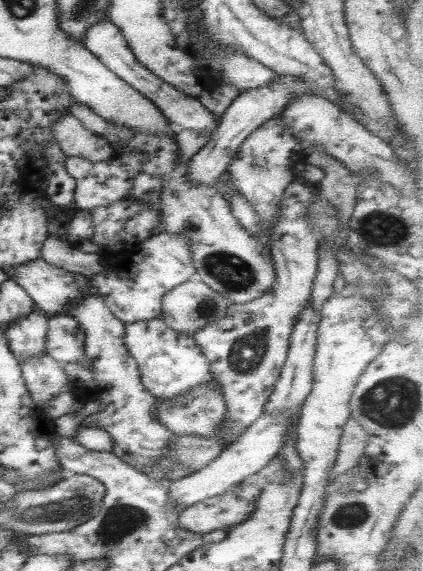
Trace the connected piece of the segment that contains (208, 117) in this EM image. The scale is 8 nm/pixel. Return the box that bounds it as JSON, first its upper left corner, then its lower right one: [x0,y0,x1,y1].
[82,18,216,131]

